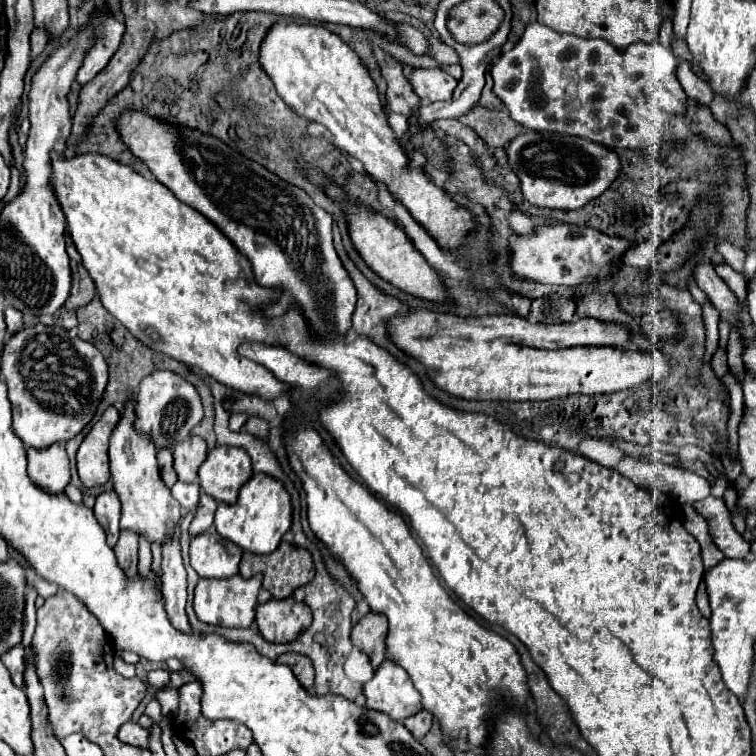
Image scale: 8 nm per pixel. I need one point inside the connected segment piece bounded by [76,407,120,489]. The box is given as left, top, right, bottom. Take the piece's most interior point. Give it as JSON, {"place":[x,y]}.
{"place":[92,457]}

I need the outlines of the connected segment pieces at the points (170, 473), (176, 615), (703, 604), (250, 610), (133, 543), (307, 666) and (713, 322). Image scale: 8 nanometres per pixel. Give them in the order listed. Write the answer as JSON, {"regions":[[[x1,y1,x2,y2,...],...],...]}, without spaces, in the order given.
{"regions":[[[170,449,158,451,158,469,160,469,164,485,170,489,176,483,176,473,174,473,174,467,172,467,172,451]],[[180,543,172,545,172,549,162,551,162,593,164,607,170,623,182,631,192,633,188,617,186,617,186,569,180,557]],[[703,579,700,582,698,591,696,593,696,604,701,614,705,618,709,618,711,615,711,609,708,601,708,595,706,593,706,584,704,583]],[[230,577,228,581,204,581,200,579,194,589,194,611,202,623,220,625,220,627,250,627,254,621,256,595,262,587,262,577,252,579]],[[122,531,120,541,118,541,114,551,116,551,116,557,118,557,118,565,122,567,126,577,134,577,136,565,138,565,138,537,134,533]],[[284,653,276,661,288,665,292,669,292,673,296,675,296,679,300,681,300,685,304,689,310,689,310,685,314,683,314,669,312,669,312,661,308,661,308,657,298,655,298,653]],[[710,301,702,305,702,311,706,325,706,361,710,361,712,353,718,349,718,311]]]}

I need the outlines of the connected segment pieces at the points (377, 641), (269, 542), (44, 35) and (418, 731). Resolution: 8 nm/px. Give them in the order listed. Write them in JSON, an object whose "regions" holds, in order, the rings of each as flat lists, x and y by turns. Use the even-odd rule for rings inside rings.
{"regions":[[[368,613,366,617,362,617,352,629,354,647,370,657,374,669,378,669,382,661,386,661,386,633,388,621,386,617,380,617,376,613]],[[256,473,240,489,240,497,236,505,218,503,216,517,214,517,214,529,222,539,238,545,244,553,256,553,256,555,272,553,278,547,282,535,290,529,290,525,292,525,290,495,286,493,280,481,262,473]],[[34,29,32,35,30,35,30,45,32,45,32,59,36,59,44,47,46,47,46,41,48,41,48,31,46,29]],[[420,711,408,719,404,719,404,725,408,727,408,731,416,737,416,739,422,739,430,727,432,727,432,715,428,711]]]}

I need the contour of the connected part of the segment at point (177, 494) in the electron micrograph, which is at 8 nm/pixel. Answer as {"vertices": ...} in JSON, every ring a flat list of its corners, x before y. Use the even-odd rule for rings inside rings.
{"vertices":[[178,481,172,487,172,497,180,503,180,507,184,511,194,511,196,509,196,505,198,505,198,493,200,493,200,485,198,483,184,485,184,483]]}

